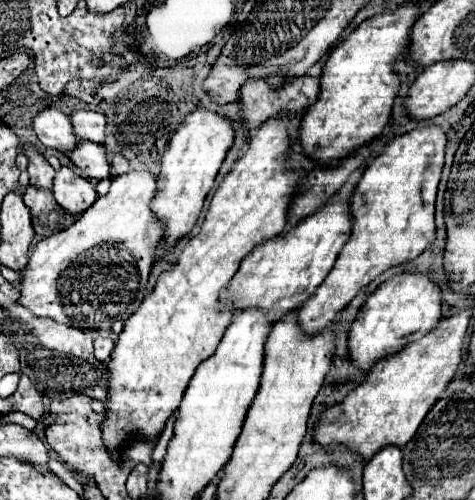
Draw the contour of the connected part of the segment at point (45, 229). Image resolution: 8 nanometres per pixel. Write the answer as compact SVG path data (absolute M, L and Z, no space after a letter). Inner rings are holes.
M28 187L24 191L24 203L30 207L32 211L32 225L34 225L34 231L38 235L52 235L52 211L62 211L54 197L52 197L52 191L44 191L44 189L34 189L34 187Z

